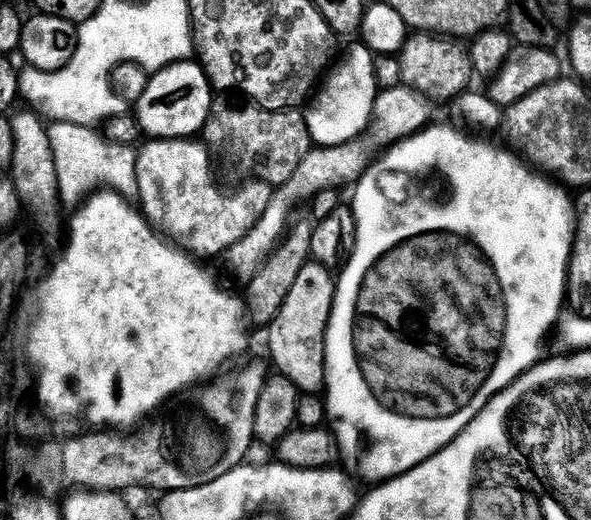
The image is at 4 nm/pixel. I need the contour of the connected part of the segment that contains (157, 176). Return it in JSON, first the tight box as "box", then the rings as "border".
{"box":[136,138,275,260],"border":[[[185,138],[156,139],[147,142],[147,147],[138,151],[136,161],[137,198],[142,199],[141,210],[150,226],[161,232],[171,244],[177,245],[183,252],[199,260],[210,259],[213,255],[222,257],[230,250],[230,247],[245,238],[260,221],[260,217],[264,217],[264,213],[270,210],[275,188],[268,183],[249,182],[239,193],[238,203],[233,203],[228,196],[218,192],[218,187],[210,176],[210,155],[200,144],[194,142],[198,141]]]}

